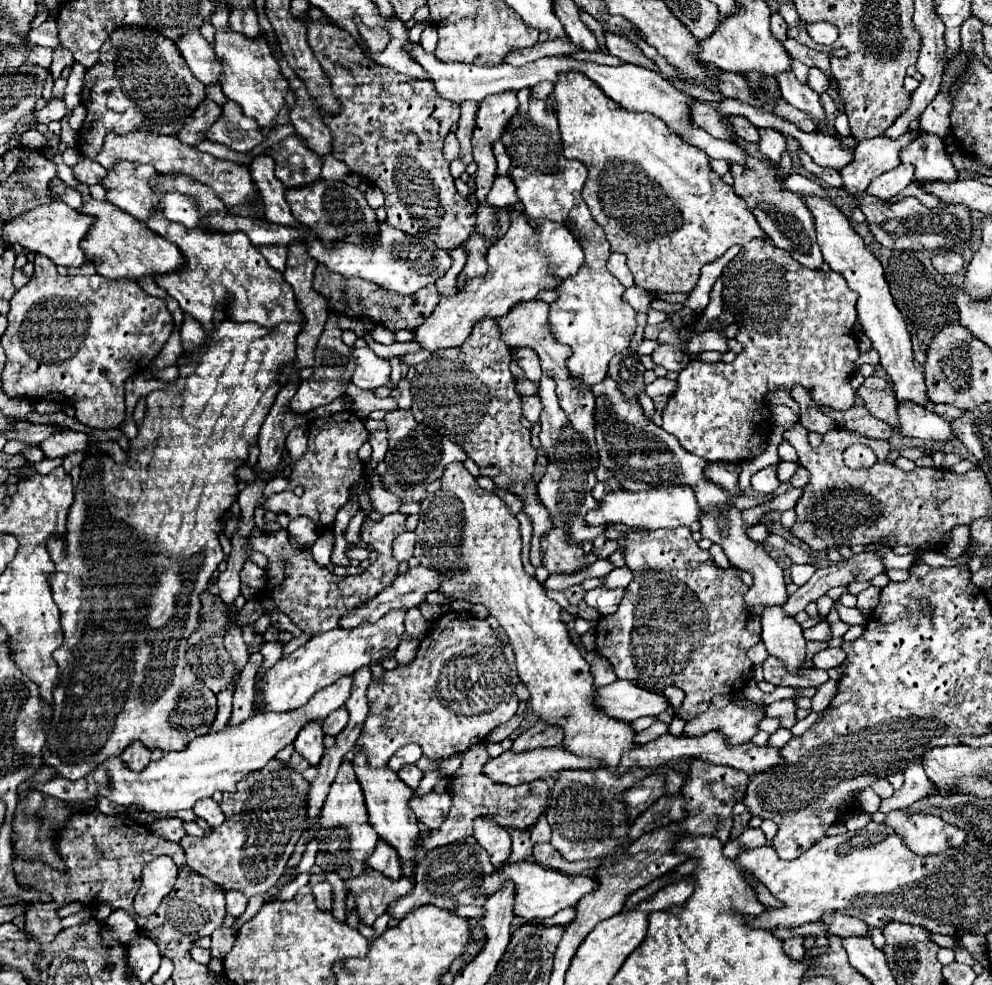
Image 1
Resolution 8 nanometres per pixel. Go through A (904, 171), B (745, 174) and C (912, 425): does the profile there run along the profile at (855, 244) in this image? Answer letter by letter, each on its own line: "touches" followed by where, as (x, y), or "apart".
A: apart
B: touches (815, 229)
C: touches (911, 401)

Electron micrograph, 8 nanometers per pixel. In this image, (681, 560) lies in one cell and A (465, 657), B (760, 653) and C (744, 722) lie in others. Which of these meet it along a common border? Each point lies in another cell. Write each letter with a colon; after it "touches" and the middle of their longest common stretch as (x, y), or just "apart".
A: apart
B: touches (749, 649)
C: touches (699, 715)

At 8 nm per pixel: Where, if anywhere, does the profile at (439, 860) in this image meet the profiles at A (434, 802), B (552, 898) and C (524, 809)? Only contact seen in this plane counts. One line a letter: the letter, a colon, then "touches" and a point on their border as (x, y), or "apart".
A: apart
B: touches (484, 882)
C: touches (449, 843)

